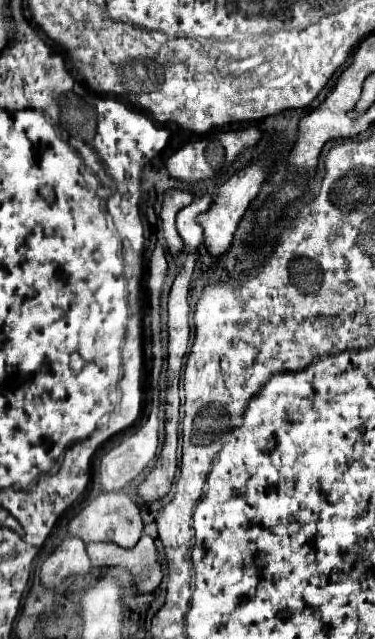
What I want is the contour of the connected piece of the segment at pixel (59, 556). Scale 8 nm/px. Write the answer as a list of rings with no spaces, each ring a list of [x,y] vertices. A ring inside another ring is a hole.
[[[67,536],[53,550],[53,554],[43,562],[41,582],[43,582],[43,586],[55,588],[67,576],[87,574],[89,570],[91,570],[91,562],[89,562],[89,556],[85,552],[83,540],[79,540],[77,536]]]

